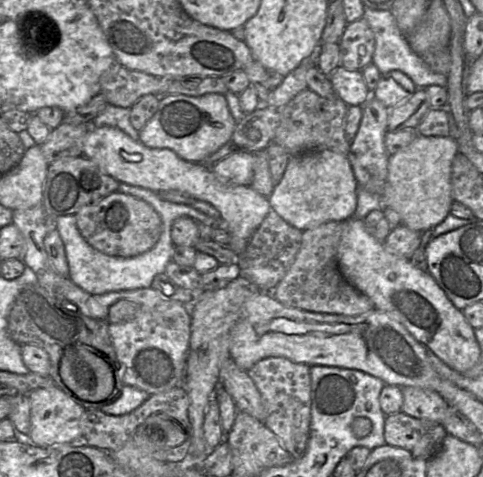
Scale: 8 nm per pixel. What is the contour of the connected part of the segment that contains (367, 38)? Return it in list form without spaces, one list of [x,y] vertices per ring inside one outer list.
[[[364,17],[347,23],[339,41],[340,65],[351,71],[361,71],[372,63],[375,37]]]

